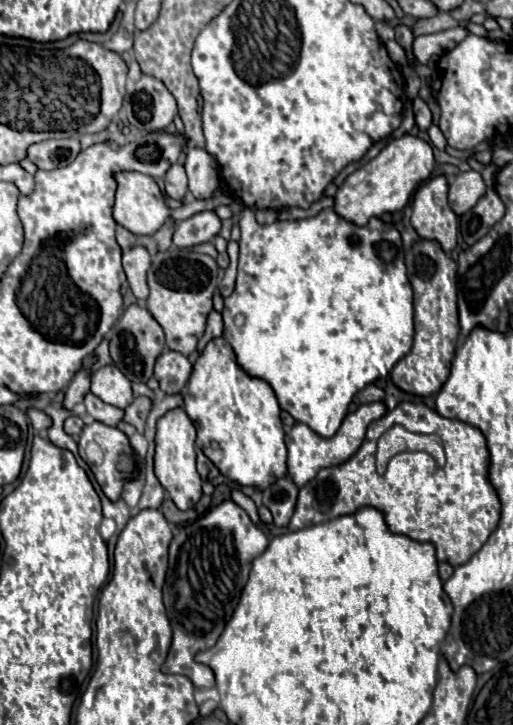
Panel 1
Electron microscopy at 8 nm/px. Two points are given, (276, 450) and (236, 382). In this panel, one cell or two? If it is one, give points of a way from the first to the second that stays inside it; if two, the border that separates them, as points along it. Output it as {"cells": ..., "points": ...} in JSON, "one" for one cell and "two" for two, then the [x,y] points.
{"cells":"one","points":[[253,417]]}

